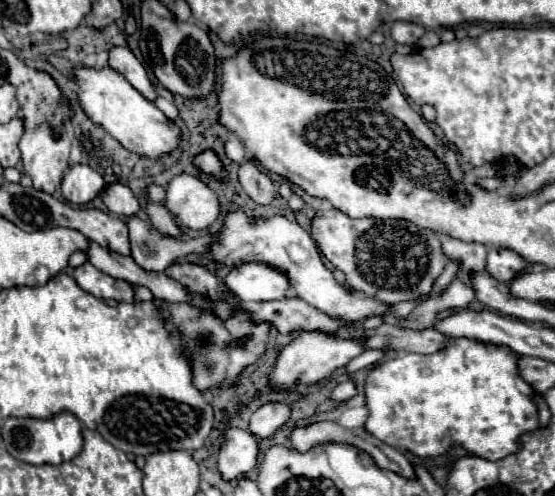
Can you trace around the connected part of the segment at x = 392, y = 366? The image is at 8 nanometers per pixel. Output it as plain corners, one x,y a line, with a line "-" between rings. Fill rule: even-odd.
466,337
450,339
444,349
432,355
404,353
374,365
366,375
364,395
370,411
364,429
390,447
410,451
420,459
440,457
452,445
462,445
476,457
498,461
520,449
518,441
524,433
538,429
538,407
532,401
534,389
520,377
518,353
506,345
480,343

